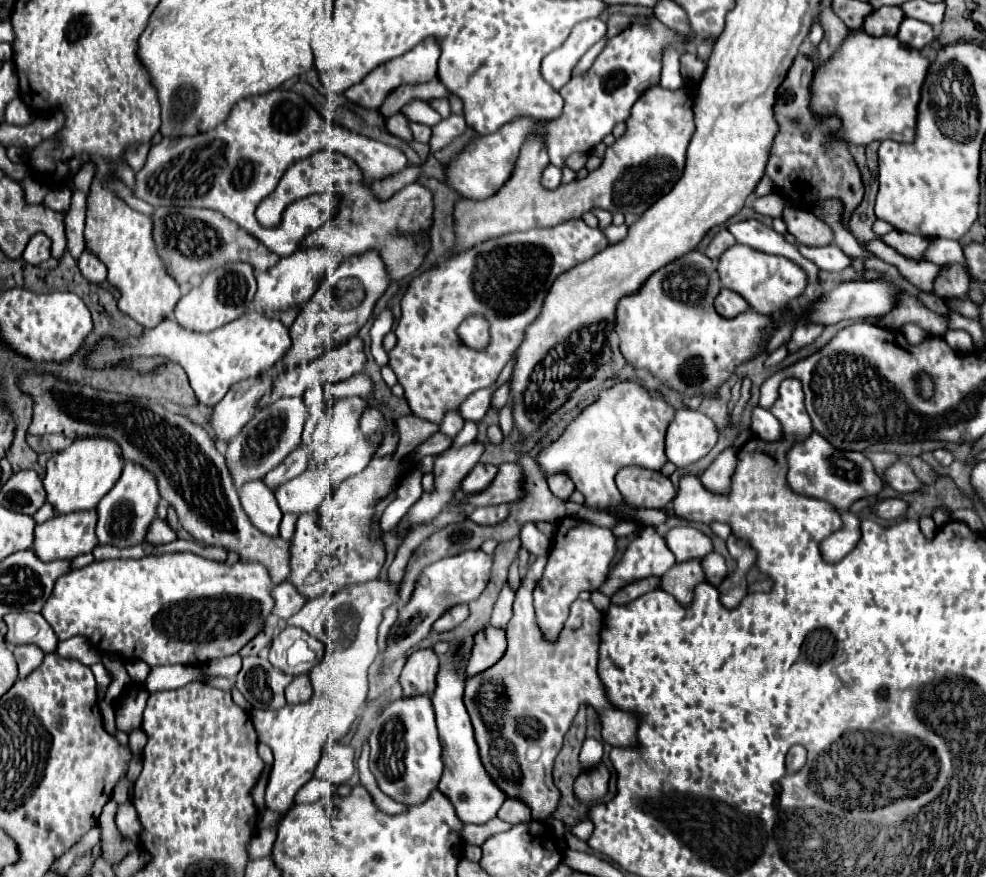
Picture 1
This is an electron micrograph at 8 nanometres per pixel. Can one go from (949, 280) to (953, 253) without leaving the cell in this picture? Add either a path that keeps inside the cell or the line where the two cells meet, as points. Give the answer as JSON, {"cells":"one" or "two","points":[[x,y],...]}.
{"cells":"two","points":[[941,266],[950,263],[960,263],[964,267],[964,269],[966,269],[966,273],[968,273],[968,276],[971,280]]}

